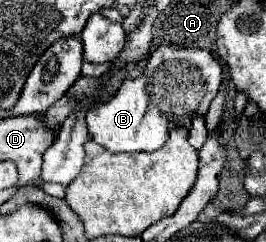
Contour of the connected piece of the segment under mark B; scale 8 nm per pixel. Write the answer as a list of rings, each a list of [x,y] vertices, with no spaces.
[[[159,46],[151,52],[145,74],[131,80],[127,78],[119,92],[105,104],[89,110],[86,114],[86,123],[89,134],[97,134],[97,142],[103,148],[113,148],[113,152],[153,152],[165,144],[169,138],[169,130],[183,126],[191,128],[191,120],[195,114],[205,116],[209,110],[211,100],[217,96],[221,88],[221,64],[209,50],[185,50],[185,48],[171,48]]]

